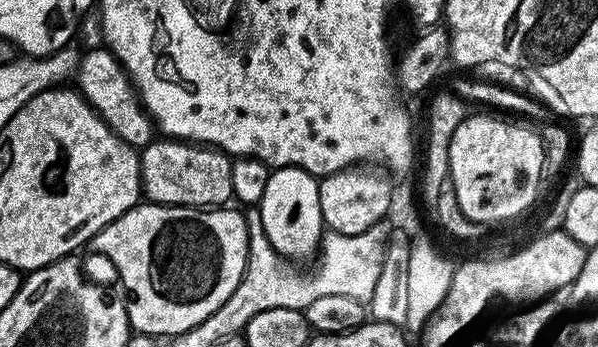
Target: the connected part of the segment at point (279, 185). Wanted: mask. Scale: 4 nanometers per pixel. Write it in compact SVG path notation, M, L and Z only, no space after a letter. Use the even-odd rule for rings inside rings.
M274 169L268 179L268 188L264 190L262 204L257 206L256 212L262 217L268 243L288 262L301 263L305 257L313 258L319 252L324 226L318 182L319 178L303 169Z

